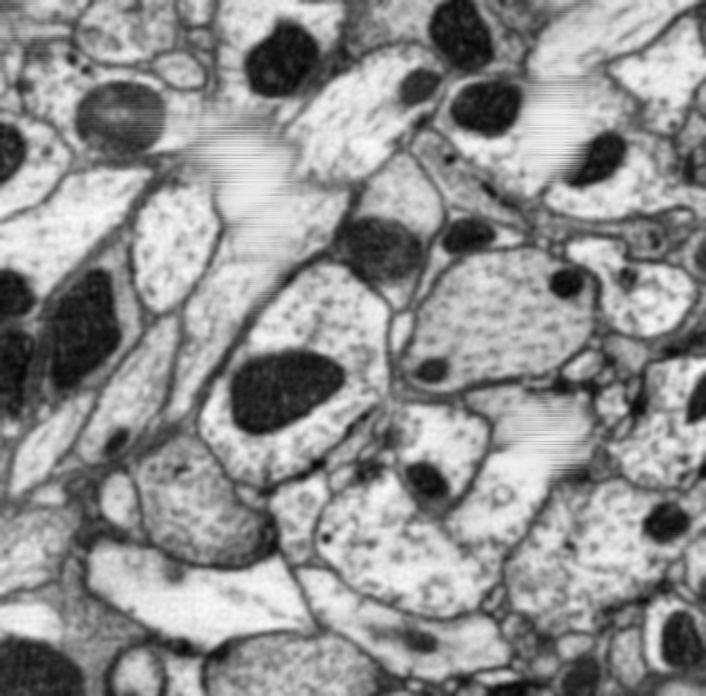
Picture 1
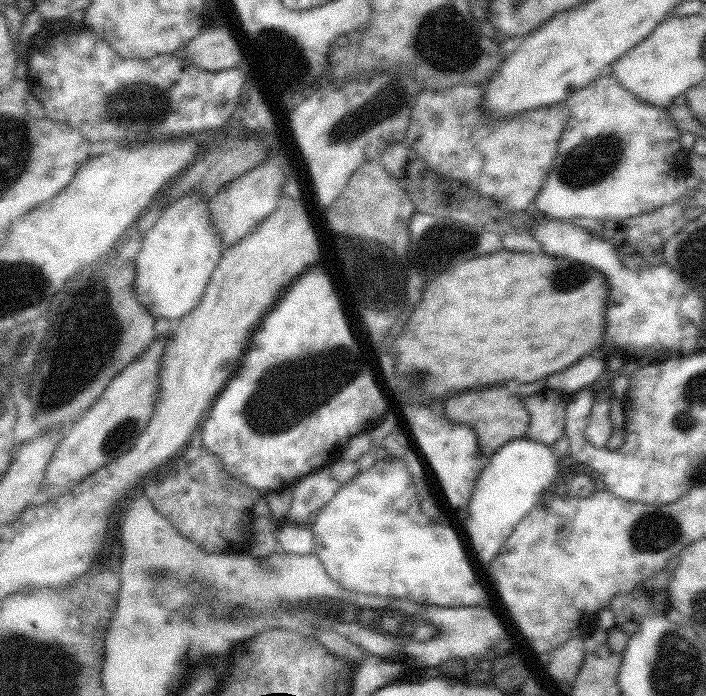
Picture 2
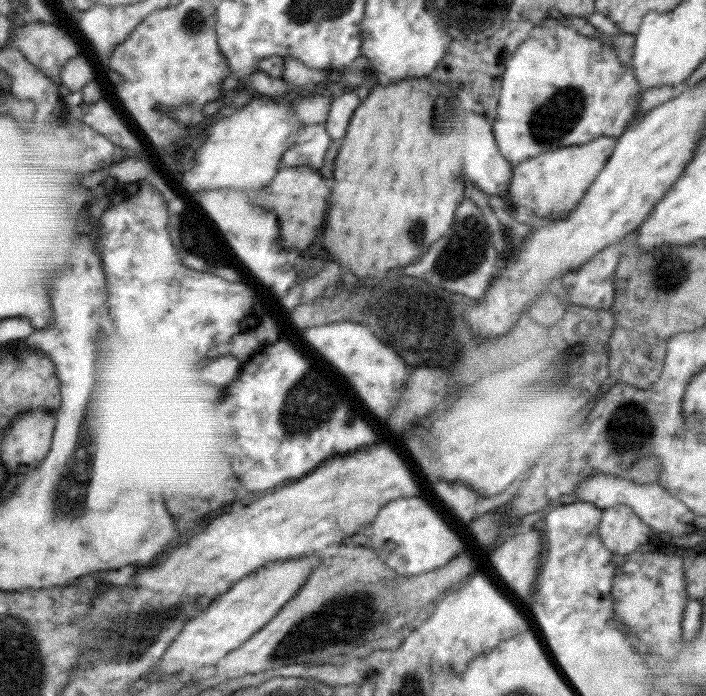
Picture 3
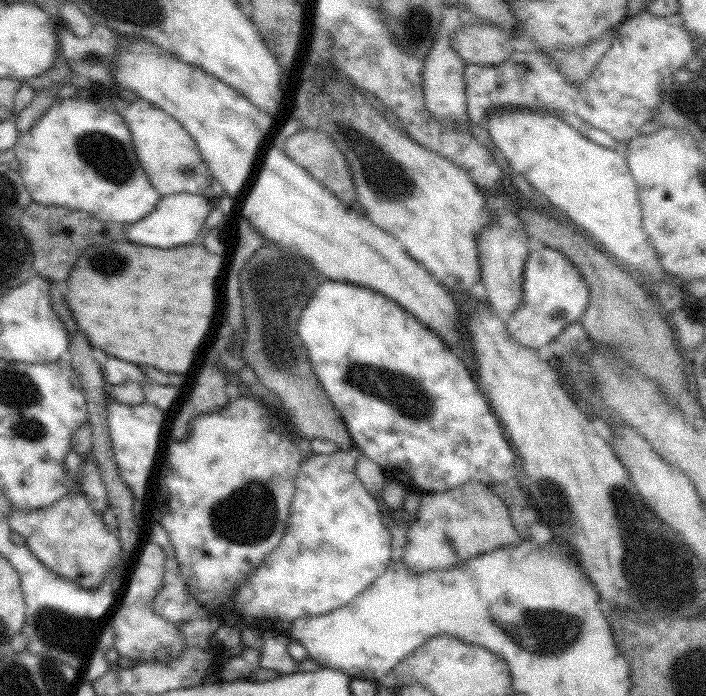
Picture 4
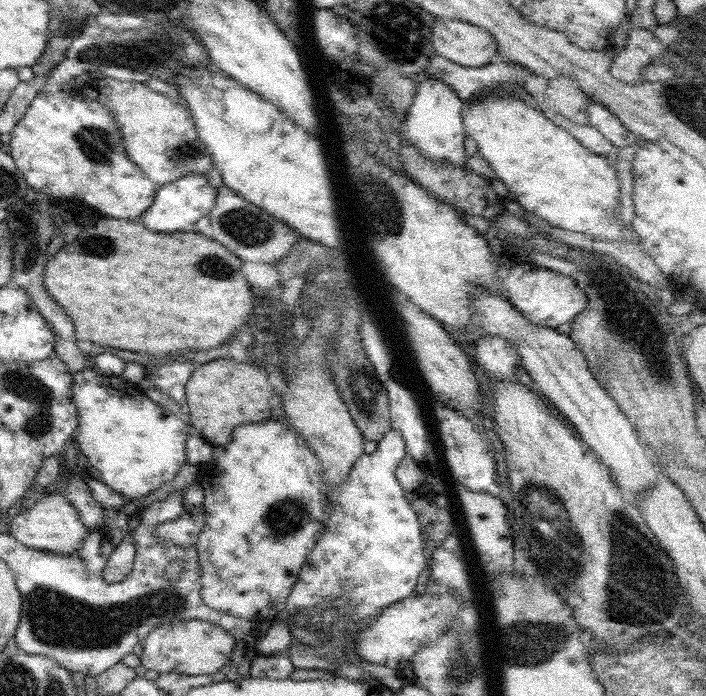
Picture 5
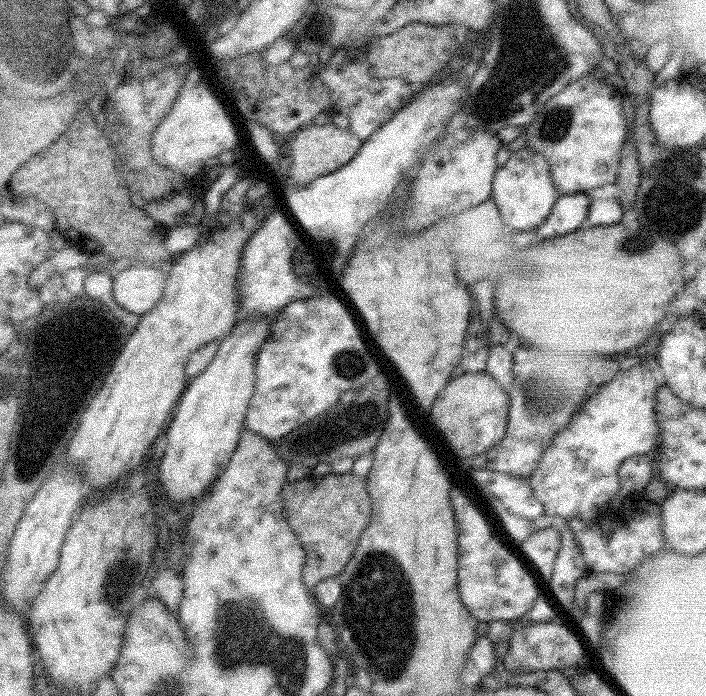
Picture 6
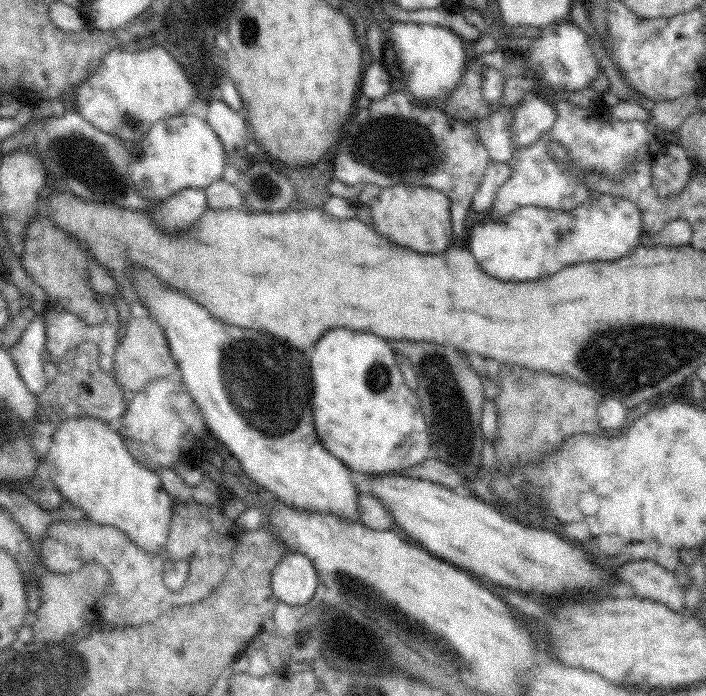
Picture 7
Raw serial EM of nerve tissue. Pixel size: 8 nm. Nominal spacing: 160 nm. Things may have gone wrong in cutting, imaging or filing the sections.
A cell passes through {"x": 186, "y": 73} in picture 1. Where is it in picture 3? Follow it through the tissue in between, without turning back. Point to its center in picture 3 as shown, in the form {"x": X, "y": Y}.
{"x": 623, "y": 530}

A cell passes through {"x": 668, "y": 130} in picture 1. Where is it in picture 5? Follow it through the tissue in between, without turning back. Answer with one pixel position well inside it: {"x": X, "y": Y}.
{"x": 7, "y": 26}

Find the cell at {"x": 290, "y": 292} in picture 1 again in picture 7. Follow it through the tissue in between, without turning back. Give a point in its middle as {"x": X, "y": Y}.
{"x": 364, "y": 412}

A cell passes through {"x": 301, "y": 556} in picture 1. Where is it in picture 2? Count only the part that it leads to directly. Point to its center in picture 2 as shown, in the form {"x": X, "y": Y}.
{"x": 311, "y": 494}

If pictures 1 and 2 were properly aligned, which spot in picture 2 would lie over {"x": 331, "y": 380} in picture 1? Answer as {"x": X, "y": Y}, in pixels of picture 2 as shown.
{"x": 349, "y": 371}

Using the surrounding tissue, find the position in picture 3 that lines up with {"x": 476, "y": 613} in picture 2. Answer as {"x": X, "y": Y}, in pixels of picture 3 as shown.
{"x": 100, "y": 213}

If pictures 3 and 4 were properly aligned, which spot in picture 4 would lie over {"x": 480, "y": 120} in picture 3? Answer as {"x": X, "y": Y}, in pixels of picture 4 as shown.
{"x": 123, "y": 235}

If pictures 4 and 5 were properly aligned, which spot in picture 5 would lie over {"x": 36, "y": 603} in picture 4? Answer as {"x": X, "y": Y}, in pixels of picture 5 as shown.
{"x": 32, "y": 595}

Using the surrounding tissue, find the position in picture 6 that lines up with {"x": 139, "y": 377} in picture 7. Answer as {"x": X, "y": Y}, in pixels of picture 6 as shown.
{"x": 298, "y": 146}

